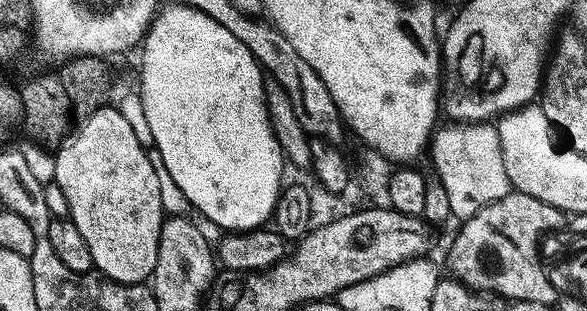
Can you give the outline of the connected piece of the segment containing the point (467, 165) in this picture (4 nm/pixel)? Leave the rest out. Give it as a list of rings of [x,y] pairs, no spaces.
[[[491,123],[447,125],[447,128],[438,130],[432,138],[429,155],[433,157],[440,177],[438,180],[449,196],[451,213],[456,220],[472,219],[481,209],[512,194],[500,133]]]

